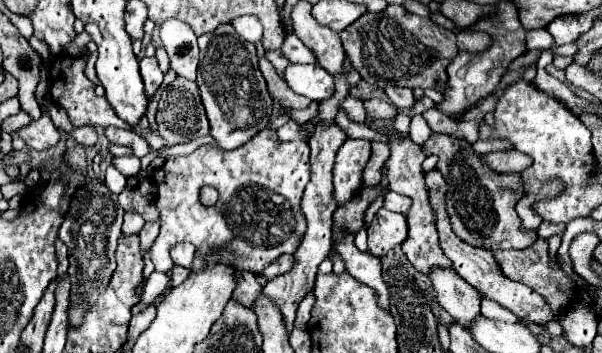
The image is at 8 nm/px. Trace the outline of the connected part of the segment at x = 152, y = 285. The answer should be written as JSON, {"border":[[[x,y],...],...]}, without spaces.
{"border":[[[154,271],[144,287],[140,302],[132,308],[132,315],[138,314],[140,310],[146,308],[153,299],[158,297],[161,292],[171,284],[171,282],[171,277],[167,276],[165,273]]]}

